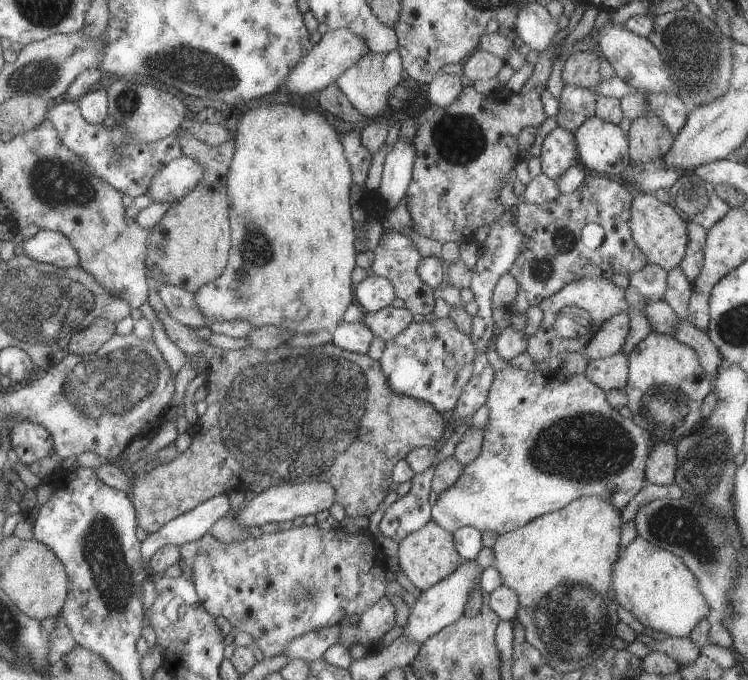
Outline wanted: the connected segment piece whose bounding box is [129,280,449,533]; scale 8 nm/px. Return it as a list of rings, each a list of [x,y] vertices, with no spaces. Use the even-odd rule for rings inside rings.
[[[153,280],[148,281],[148,296],[145,302],[151,309],[155,311],[158,320],[164,326],[164,332],[169,340],[179,348],[183,353],[189,356],[196,351],[203,354],[204,359],[208,362],[208,381],[206,382],[206,390],[208,391],[204,401],[206,402],[206,411],[202,416],[196,418],[189,428],[192,441],[187,450],[177,454],[170,462],[161,462],[161,464],[153,467],[147,474],[139,473],[132,476],[133,486],[129,490],[130,501],[134,506],[136,521],[146,533],[157,532],[164,524],[167,524],[172,518],[178,517],[187,511],[193,510],[198,504],[215,495],[227,495],[229,491],[255,490],[255,486],[263,488],[282,485],[285,482],[303,481],[325,481],[331,485],[334,490],[334,501],[340,504],[345,510],[345,516],[369,516],[377,510],[377,506],[385,498],[389,492],[389,484],[392,483],[392,468],[394,464],[412,449],[412,447],[434,447],[438,448],[439,443],[446,437],[448,430],[448,422],[441,418],[433,406],[417,399],[396,395],[387,384],[385,375],[380,371],[380,362],[371,359],[368,355],[360,355],[352,353],[342,348],[336,347],[333,343],[325,343],[324,345],[314,347],[289,347],[281,344],[274,349],[266,351],[257,350],[253,347],[245,347],[234,351],[227,351],[218,347],[207,345],[205,341],[196,338],[195,331],[188,326],[182,325],[177,319],[174,319],[165,308],[163,301],[159,298]]]

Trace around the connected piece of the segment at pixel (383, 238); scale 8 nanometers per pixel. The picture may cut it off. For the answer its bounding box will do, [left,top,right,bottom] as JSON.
[368,230,434,314]

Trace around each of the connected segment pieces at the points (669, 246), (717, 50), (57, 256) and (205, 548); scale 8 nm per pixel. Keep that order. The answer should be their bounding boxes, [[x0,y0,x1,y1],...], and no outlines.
[[629,193,688,271],[646,7,732,110],[23,229,78,269],[192,524,386,658]]

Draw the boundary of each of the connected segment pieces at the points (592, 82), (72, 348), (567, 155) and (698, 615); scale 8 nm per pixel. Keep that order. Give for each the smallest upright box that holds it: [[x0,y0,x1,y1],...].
[[561,48,602,90],[67,318,115,355],[540,127,578,181],[611,537,713,638]]

